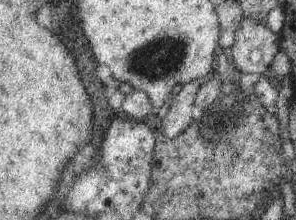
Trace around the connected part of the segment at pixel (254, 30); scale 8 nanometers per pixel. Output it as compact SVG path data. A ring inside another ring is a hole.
M241 16L239 27L235 30L234 44L231 47L231 62L236 73L263 74L271 65L279 43L279 35L265 27L264 22Z

